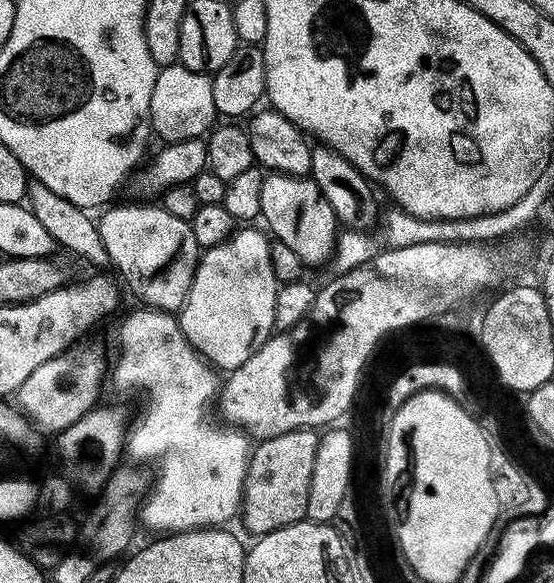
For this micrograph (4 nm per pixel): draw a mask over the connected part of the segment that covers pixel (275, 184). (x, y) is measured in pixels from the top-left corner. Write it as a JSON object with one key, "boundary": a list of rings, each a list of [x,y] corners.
{"boundary":[[[268,172],[262,182],[262,210],[260,220],[272,227],[271,235],[286,242],[304,265],[327,265],[333,258],[338,235],[338,221],[334,206],[326,202],[326,194],[308,176],[291,176]]]}

